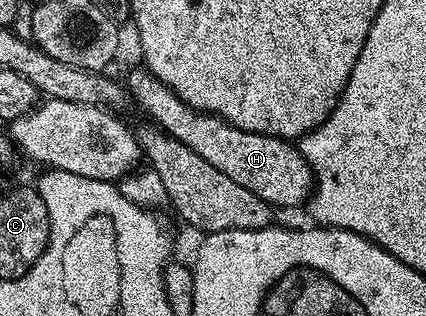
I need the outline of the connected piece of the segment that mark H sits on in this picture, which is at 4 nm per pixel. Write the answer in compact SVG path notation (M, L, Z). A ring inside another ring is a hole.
M138 65L130 73L127 86L132 102L136 106L138 103L162 131L195 149L195 153L199 153L207 165L215 165L219 173L227 173L231 181L243 185L243 189L251 189L255 197L263 197L270 207L297 207L308 200L313 190L313 170L292 142L276 139L273 135L244 131L217 115L188 107L170 87L163 85L163 81L159 81L159 77L152 75L144 66Z

